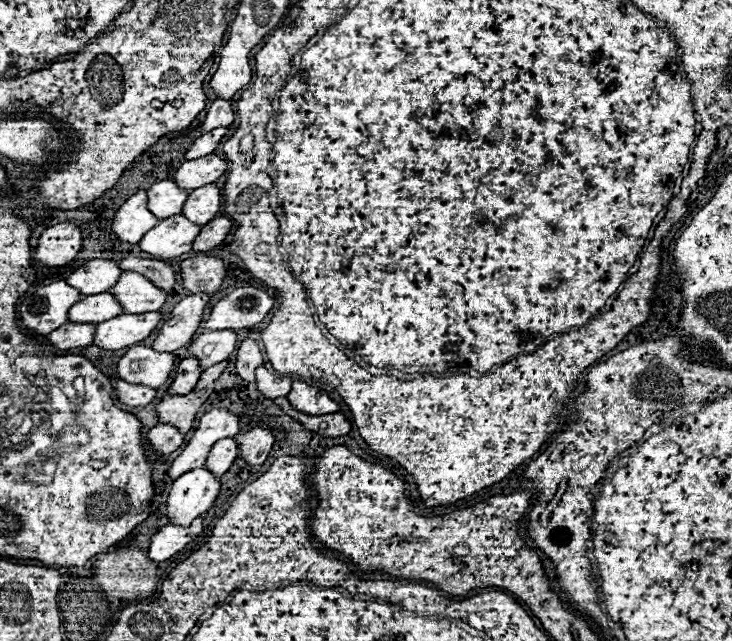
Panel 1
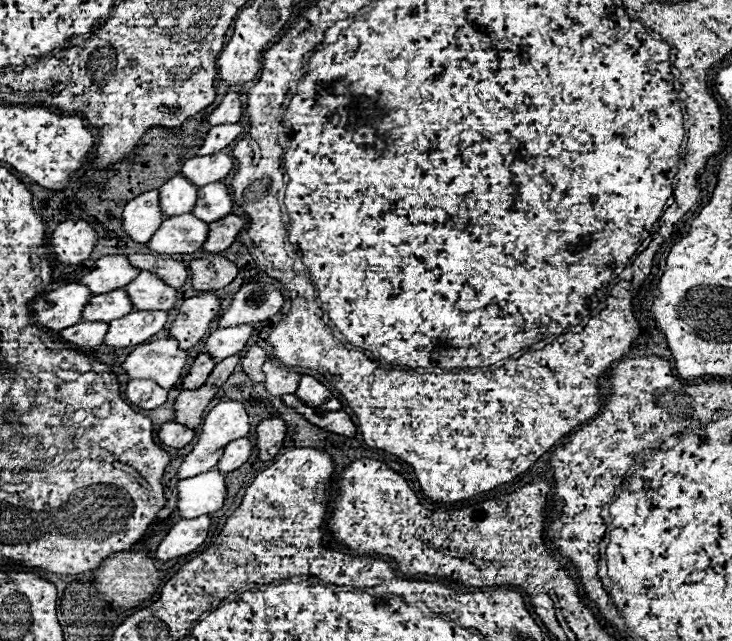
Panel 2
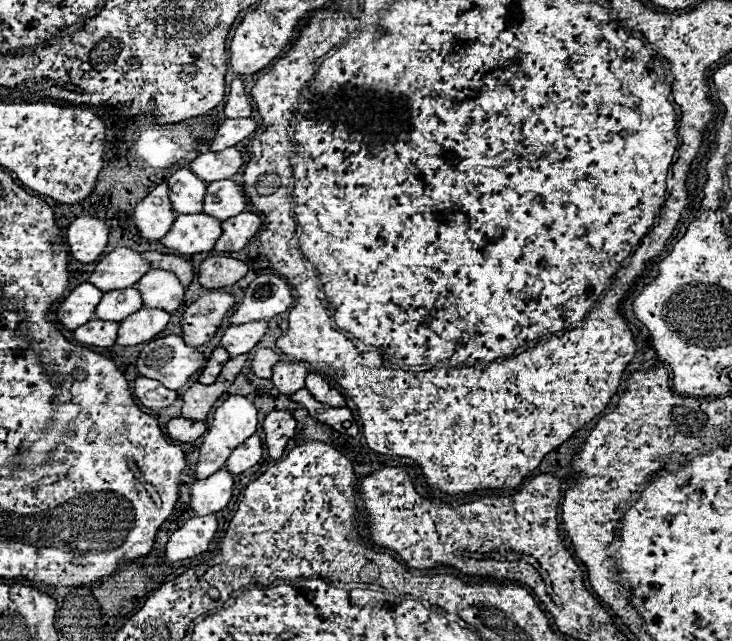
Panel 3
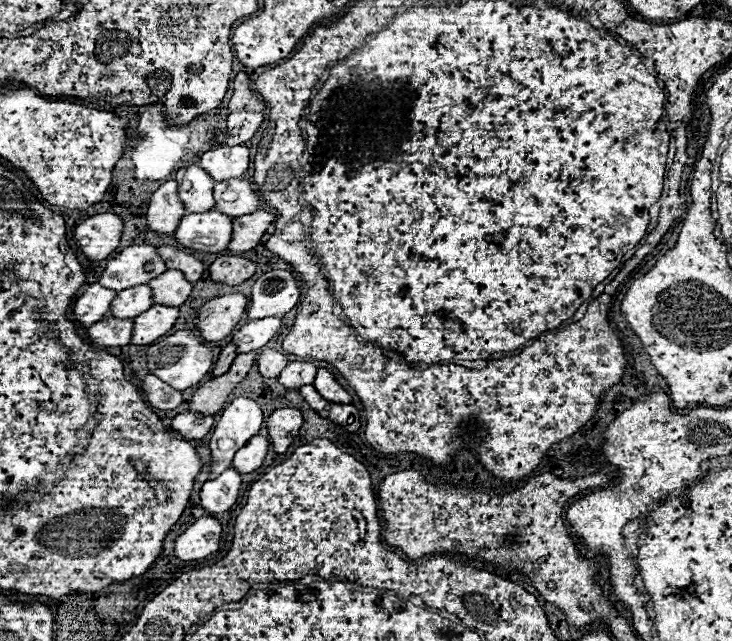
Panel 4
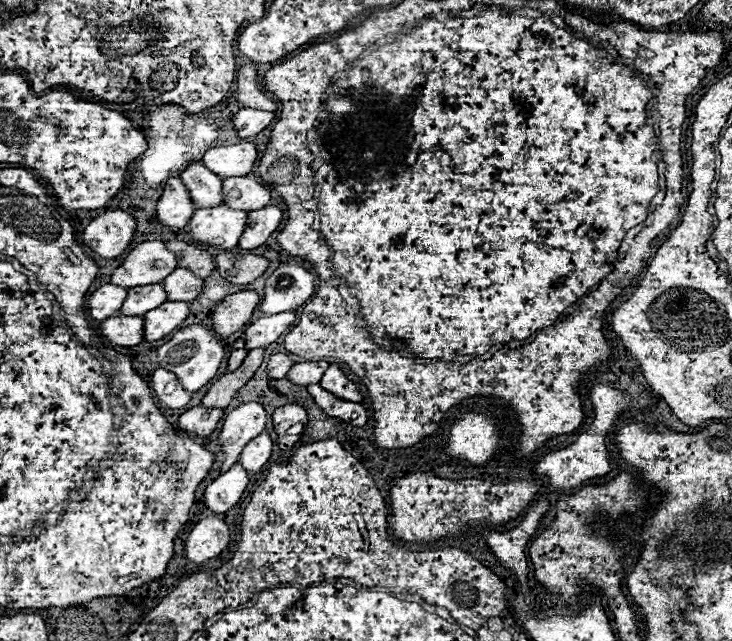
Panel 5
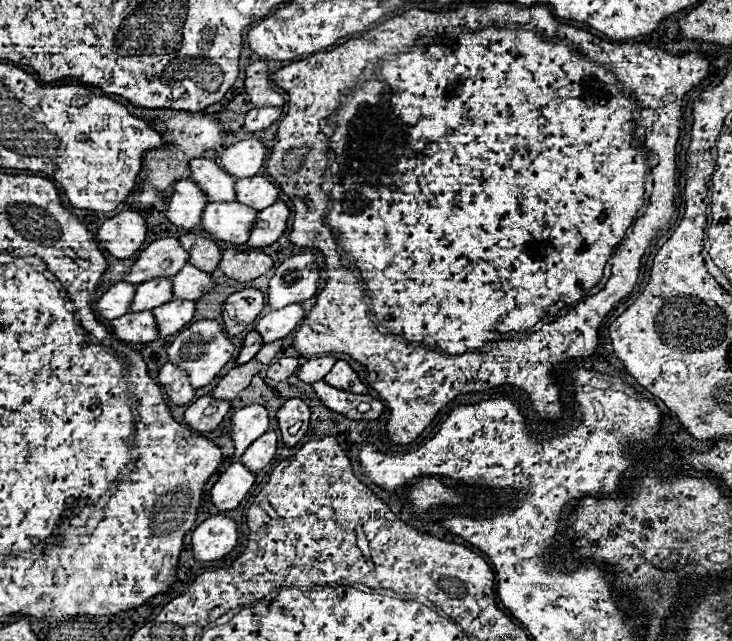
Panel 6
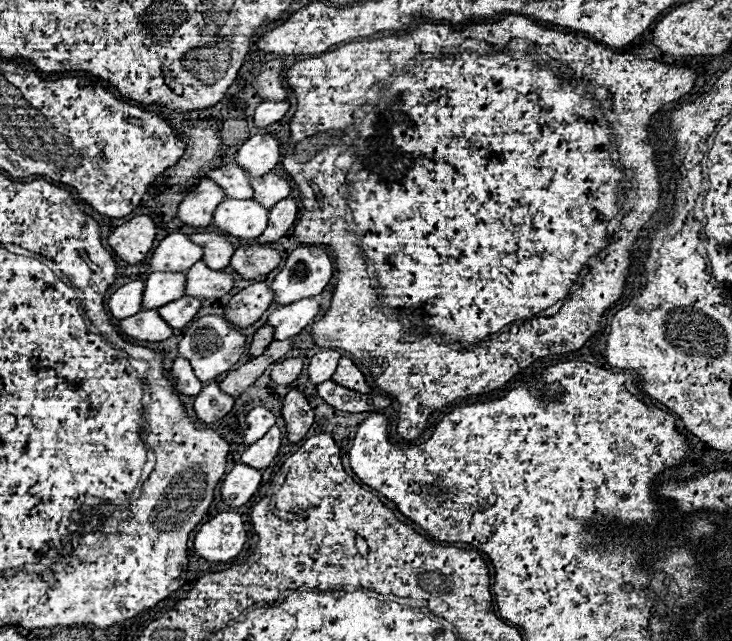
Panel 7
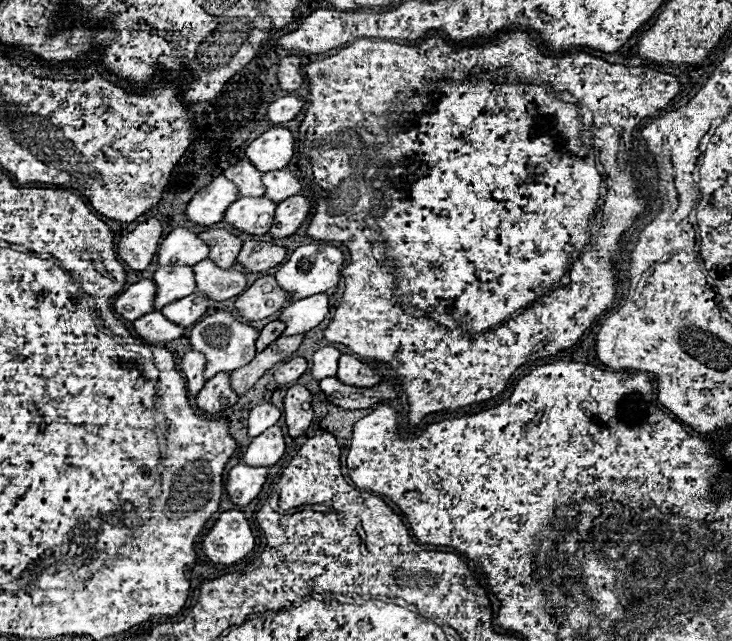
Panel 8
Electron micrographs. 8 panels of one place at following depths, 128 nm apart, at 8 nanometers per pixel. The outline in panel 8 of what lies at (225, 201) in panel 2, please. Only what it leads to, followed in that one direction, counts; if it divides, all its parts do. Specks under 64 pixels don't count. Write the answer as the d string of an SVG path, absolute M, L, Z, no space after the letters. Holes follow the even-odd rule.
M274 170L274 172L266 172L262 176L264 186L266 186L266 194L268 200L276 200L282 202L290 196L300 194L302 190L302 182L290 172L290 170Z

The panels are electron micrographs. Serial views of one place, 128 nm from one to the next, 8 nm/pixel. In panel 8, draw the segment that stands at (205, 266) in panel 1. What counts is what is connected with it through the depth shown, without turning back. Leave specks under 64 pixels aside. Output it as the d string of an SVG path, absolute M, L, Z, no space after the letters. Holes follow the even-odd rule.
M248 240L244 242L242 252L238 254L238 262L248 272L264 272L268 268L282 264L286 254L288 252L284 246L276 246L276 244L260 242L260 240Z

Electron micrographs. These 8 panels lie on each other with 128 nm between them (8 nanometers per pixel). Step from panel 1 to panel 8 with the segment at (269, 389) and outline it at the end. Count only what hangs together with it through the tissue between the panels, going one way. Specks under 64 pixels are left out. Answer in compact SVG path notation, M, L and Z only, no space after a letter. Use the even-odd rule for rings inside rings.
M326 346L320 348L314 358L312 358L312 376L314 380L322 380L328 376L336 376L338 370L338 358L340 358L340 350L334 346Z

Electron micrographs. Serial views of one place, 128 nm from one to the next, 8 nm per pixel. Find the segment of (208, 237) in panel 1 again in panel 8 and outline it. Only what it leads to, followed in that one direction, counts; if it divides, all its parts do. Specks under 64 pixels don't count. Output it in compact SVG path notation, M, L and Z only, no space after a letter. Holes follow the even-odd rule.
M292 196L278 204L274 224L270 228L272 238L286 238L292 236L308 218L310 214L310 200L306 196Z

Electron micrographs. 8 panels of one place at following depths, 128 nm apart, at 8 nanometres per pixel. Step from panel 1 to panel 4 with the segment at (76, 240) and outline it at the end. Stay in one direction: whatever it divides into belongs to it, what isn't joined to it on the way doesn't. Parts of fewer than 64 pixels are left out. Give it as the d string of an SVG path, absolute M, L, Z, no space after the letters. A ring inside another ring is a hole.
M96 214L74 230L74 240L88 260L106 260L120 244L124 222L116 214Z

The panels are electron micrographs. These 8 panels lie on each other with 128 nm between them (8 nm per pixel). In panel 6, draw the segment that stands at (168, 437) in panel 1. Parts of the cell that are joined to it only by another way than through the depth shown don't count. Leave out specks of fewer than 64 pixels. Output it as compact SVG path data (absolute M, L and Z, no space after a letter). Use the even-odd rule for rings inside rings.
M206 394L202 398L198 398L184 414L184 420L186 424L190 424L192 428L196 430L202 430L202 432L210 432L214 430L226 416L226 412L230 410L230 402L224 402L224 400L214 400L212 394ZM210 406L216 406L212 414L208 414L208 408Z

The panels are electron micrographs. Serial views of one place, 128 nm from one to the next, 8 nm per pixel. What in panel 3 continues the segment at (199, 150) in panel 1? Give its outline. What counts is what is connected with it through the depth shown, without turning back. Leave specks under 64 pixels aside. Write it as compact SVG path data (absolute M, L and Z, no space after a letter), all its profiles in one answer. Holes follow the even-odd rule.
M228 118L220 130L216 132L212 150L220 150L220 148L232 148L236 144L240 144L244 138L252 136L256 132L256 120L254 118Z

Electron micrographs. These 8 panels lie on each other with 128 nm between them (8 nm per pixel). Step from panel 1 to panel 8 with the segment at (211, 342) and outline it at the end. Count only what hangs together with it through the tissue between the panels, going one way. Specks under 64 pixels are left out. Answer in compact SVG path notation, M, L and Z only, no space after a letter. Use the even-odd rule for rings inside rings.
M314 294L314 296L292 302L280 314L280 320L286 324L284 336L304 334L312 330L326 318L326 314L328 314L328 296L326 294Z

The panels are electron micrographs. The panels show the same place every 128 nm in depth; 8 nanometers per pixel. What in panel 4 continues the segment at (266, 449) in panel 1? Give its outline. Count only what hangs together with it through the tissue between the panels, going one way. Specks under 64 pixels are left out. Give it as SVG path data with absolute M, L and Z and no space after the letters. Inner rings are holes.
M278 408L268 418L268 434L278 454L284 454L302 426L302 412L296 408Z

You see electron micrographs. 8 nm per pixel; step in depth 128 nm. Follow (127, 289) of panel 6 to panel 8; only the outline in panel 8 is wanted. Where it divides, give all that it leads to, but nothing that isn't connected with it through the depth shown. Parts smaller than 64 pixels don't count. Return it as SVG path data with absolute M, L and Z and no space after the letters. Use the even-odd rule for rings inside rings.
M142 280L132 284L126 292L122 292L116 302L114 308L116 312L126 318L126 320L136 320L136 316L144 316L144 312L154 312L154 280Z

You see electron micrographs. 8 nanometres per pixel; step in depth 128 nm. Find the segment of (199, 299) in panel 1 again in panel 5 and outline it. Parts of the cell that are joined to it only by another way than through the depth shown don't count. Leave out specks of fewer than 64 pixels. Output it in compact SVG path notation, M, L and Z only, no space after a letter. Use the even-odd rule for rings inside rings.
M242 290L226 296L212 312L212 330L218 332L222 338L232 336L250 320L258 302L260 296L252 290Z

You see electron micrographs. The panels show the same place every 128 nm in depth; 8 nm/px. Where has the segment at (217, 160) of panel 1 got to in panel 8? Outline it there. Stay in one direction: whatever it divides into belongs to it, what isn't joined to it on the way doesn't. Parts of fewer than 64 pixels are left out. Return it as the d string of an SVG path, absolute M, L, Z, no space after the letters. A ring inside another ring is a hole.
M270 128L246 148L246 158L260 172L286 168L292 156L294 156L294 136L286 128Z

